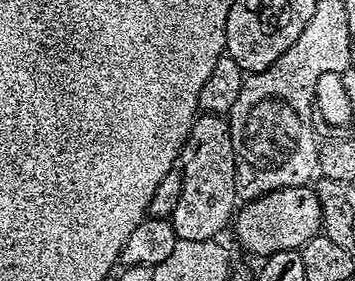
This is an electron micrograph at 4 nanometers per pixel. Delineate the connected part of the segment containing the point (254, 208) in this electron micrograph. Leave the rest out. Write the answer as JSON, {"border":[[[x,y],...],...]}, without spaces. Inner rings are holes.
{"border":[[[307,185],[271,191],[260,199],[250,200],[244,207],[247,208],[244,211],[242,208],[234,216],[233,231],[235,227],[235,235],[239,238],[240,245],[259,255],[258,257],[266,257],[278,251],[296,250],[305,241],[320,234],[323,226],[323,206],[319,204],[318,194]]]}

